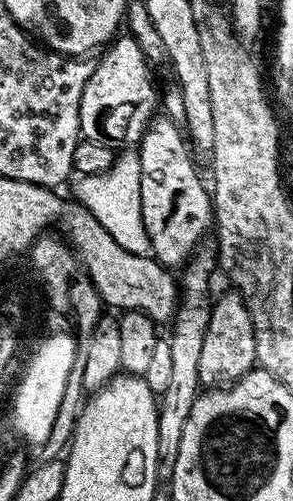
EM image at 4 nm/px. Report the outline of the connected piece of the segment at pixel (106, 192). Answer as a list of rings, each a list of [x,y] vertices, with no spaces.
[[[126,149],[115,158],[113,165],[105,172],[77,176],[72,185],[72,193],[77,204],[86,208],[120,247],[124,247],[130,254],[147,256],[151,248],[147,232],[144,230],[143,211],[140,207],[141,178],[137,152]]]

